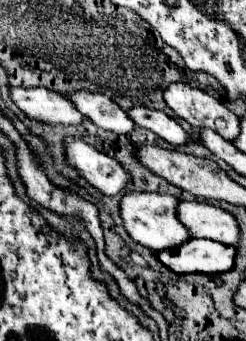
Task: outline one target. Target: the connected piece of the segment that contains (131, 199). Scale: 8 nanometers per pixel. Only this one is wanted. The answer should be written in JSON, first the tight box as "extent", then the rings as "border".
{"extent":[120,192,192,252],"border":[[[130,192],[120,202],[124,228],[128,230],[128,234],[138,244],[152,248],[154,252],[172,250],[174,246],[180,246],[180,242],[188,242],[188,238],[192,238],[192,234],[188,234],[188,230],[184,230],[184,224],[176,218],[176,206],[178,204],[180,204],[180,200],[174,196],[168,196],[168,194]]]}

